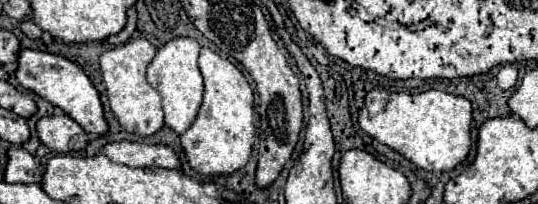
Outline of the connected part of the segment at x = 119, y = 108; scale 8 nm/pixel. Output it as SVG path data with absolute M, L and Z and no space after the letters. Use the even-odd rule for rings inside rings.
M132 39L124 45L118 45L106 53L102 53L102 57L100 57L102 79L104 79L104 85L108 91L108 101L110 101L112 113L128 133L134 133L140 137L150 137L158 129L164 127L160 95L154 91L154 87L150 87L150 83L146 79L146 67L148 67L150 59L154 59L154 55L156 55L156 47L150 41Z

